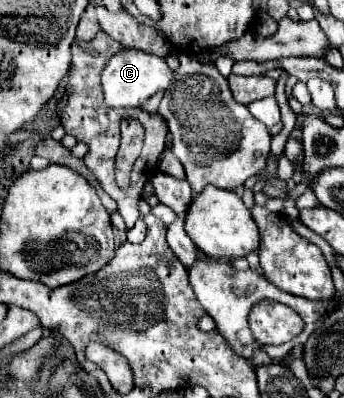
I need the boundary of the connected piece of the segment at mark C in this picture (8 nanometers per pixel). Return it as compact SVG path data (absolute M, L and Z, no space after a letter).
M123 50L107 62L101 74L103 98L105 104L113 108L141 108L143 102L147 102L159 90L167 90L171 80L173 80L173 70L167 66L163 58L141 50Z

